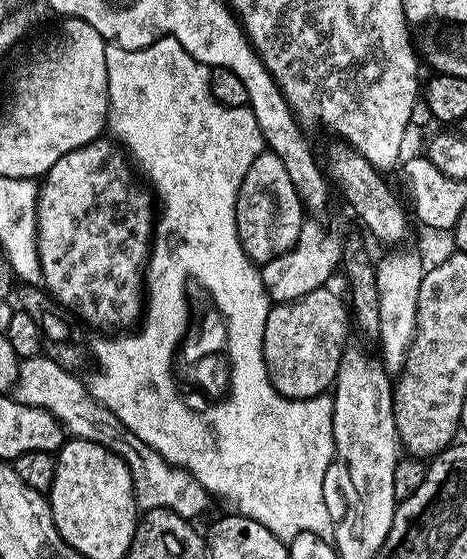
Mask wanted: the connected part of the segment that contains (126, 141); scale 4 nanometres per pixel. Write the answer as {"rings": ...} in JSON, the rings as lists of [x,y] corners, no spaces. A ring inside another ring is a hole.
{"rings":[[[169,36],[165,38],[156,39],[153,44],[150,46],[145,46],[143,50],[125,50],[124,48],[120,48],[119,46],[115,46],[113,44],[107,45],[106,48],[106,67],[108,68],[108,92],[110,93],[110,112],[108,115],[108,130],[111,135],[121,145],[124,147],[125,153],[129,155],[131,159],[136,163],[138,161],[137,169],[150,177],[149,185],[152,187],[153,193],[156,195],[157,201],[160,203],[160,217],[157,219],[156,225],[152,230],[152,249],[150,251],[150,256],[148,259],[148,269],[144,275],[144,286],[148,291],[148,301],[144,306],[144,313],[140,319],[140,327],[142,326],[142,331],[139,334],[134,334],[135,332],[126,332],[121,336],[98,336],[102,338],[98,338],[94,342],[94,358],[98,361],[98,372],[88,378],[88,387],[90,389],[90,393],[94,395],[96,401],[101,403],[103,406],[107,406],[112,412],[115,413],[116,419],[120,420],[121,424],[124,424],[128,430],[128,432],[135,433],[136,436],[140,438],[144,442],[144,444],[148,444],[148,446],[152,449],[156,449],[156,444],[160,446],[160,442],[156,440],[156,416],[162,416],[160,418],[160,424],[166,424],[168,422],[168,412],[174,412],[174,450],[166,450],[165,456],[163,456],[164,460],[170,462],[173,466],[179,466],[181,470],[187,470],[188,473],[194,477],[200,485],[206,489],[206,493],[213,496],[215,499],[223,498],[224,501],[230,505],[230,508],[233,508],[237,513],[243,514],[245,518],[251,518],[252,520],[256,520],[260,524],[264,524],[264,528],[268,528],[268,532],[272,532],[281,542],[289,543],[296,536],[300,536],[301,534],[315,534],[316,536],[320,536],[325,540],[325,542],[333,543],[334,541],[334,527],[336,525],[335,519],[332,517],[330,519],[330,506],[326,503],[326,473],[331,473],[332,463],[335,461],[334,457],[334,433],[332,432],[332,416],[334,415],[334,399],[331,397],[329,393],[318,394],[315,398],[285,398],[284,396],[280,396],[280,392],[276,392],[276,388],[272,384],[272,380],[268,376],[268,368],[264,364],[264,324],[268,320],[268,312],[271,308],[271,300],[268,296],[268,292],[264,288],[264,280],[262,279],[261,269],[254,263],[253,260],[244,252],[244,248],[240,244],[240,236],[236,232],[236,200],[238,199],[238,193],[240,192],[240,184],[244,180],[244,176],[248,172],[248,168],[252,168],[252,160],[256,160],[256,156],[260,156],[264,153],[264,143],[262,141],[262,133],[260,132],[260,124],[256,124],[256,116],[253,112],[251,112],[249,105],[244,106],[221,106],[217,100],[213,98],[210,94],[210,70],[207,66],[203,64],[203,62],[197,62],[188,51],[183,48],[182,45],[178,42],[178,39],[171,38]],[[189,278],[195,278],[196,281],[199,282],[200,285],[206,289],[206,294],[208,297],[214,301],[212,304],[213,309],[218,311],[221,314],[223,320],[226,322],[226,330],[227,330],[227,338],[225,347],[229,351],[233,351],[233,359],[234,359],[234,396],[230,398],[229,402],[226,402],[226,405],[218,406],[218,409],[207,411],[206,415],[190,415],[189,411],[183,410],[182,405],[176,404],[174,400],[174,390],[172,389],[172,364],[176,360],[176,355],[179,353],[180,347],[183,345],[184,339],[187,337],[188,329],[186,330],[186,325],[190,322],[190,308],[186,304],[186,281]],[[186,425],[192,426],[192,435],[186,436]]]}

